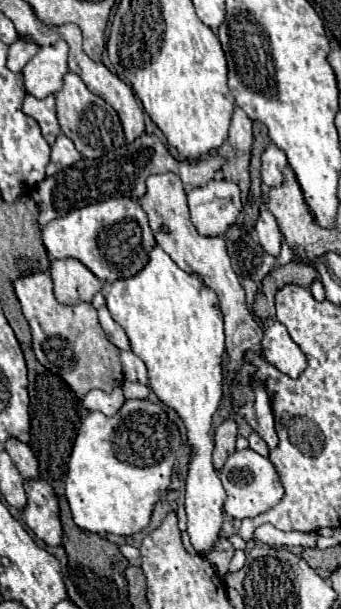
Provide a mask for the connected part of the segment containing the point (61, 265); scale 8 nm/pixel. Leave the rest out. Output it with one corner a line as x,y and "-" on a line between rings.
76,259
54,261
50,267
50,275
54,283
54,297
58,303
64,305
78,305
84,301
92,301
92,297
104,285

